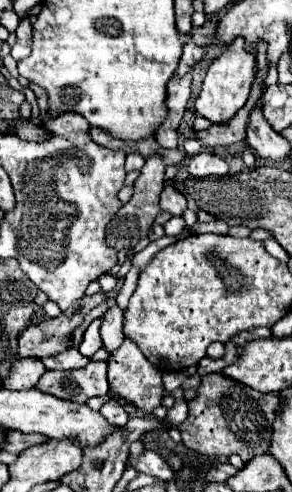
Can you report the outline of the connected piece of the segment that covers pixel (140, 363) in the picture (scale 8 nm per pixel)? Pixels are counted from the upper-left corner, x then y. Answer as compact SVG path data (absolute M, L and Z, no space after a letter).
M124 340L122 346L116 352L112 352L112 358L108 362L108 382L114 394L130 400L142 412L152 412L156 406L162 406L162 398L164 398L162 374L154 364L150 364L142 356L138 346L130 340Z

